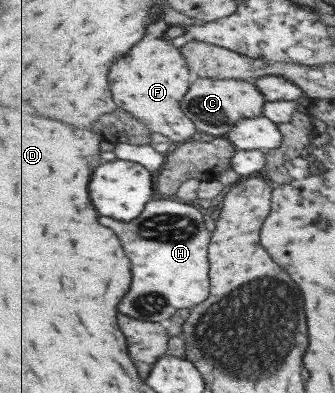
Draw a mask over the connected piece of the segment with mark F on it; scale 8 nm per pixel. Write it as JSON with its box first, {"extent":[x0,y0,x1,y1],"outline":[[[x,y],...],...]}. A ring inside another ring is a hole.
{"extent":[111,19,198,143],"outline":[[[161,19],[147,25],[145,36],[130,50],[131,54],[111,70],[111,92],[118,108],[147,123],[152,134],[159,133],[184,143],[197,136],[198,127],[182,109],[182,100],[190,92],[195,77],[182,49],[165,38],[169,27]]]}

